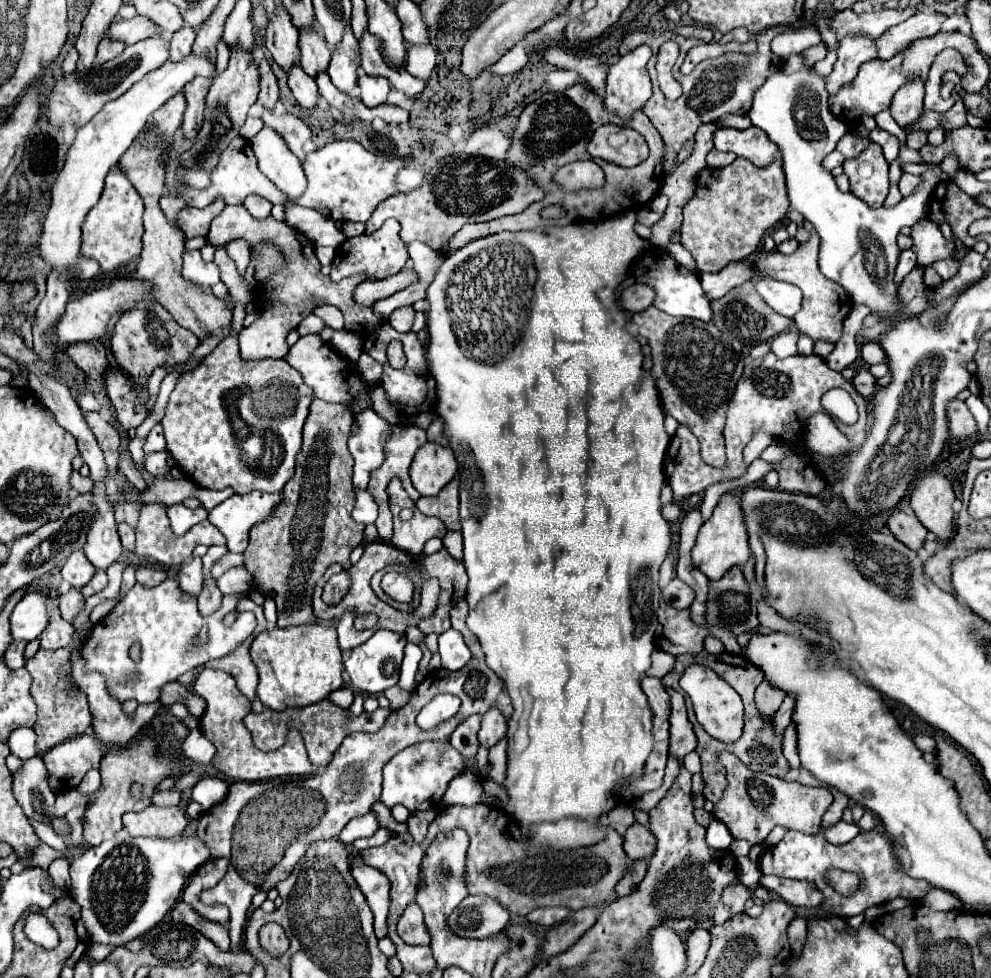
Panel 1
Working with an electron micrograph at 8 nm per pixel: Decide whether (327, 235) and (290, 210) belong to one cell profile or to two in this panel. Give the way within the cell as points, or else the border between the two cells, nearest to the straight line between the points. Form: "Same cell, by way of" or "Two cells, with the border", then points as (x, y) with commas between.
Same cell, by way of (311, 220)

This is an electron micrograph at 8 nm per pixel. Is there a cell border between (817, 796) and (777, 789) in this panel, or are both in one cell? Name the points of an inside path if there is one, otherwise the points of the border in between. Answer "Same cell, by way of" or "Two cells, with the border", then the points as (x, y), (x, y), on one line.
Same cell, by way of (797, 795)

